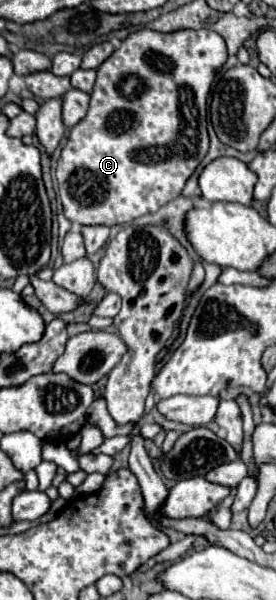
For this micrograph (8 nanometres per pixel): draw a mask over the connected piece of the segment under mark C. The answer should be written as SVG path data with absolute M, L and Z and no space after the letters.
M141 29L135 33L129 33L121 47L113 51L113 55L109 59L105 59L105 63L97 69L97 81L91 93L91 103L89 103L89 111L85 115L85 119L81 119L69 133L69 141L61 151L59 157L59 197L63 203L63 213L69 221L79 223L79 225L119 225L119 223L129 223L137 217L143 217L147 213L155 213L159 211L165 203L169 203L171 199L175 199L185 183L189 181L189 177L193 175L193 171L197 169L197 165L205 159L207 151L209 151L209 133L207 133L207 95L211 89L211 83L215 79L215 75L219 73L219 69L223 67L223 63L227 61L227 49L223 43L223 37L217 35L211 29L179 29L173 33L159 33L159 31L151 31L151 29Z

